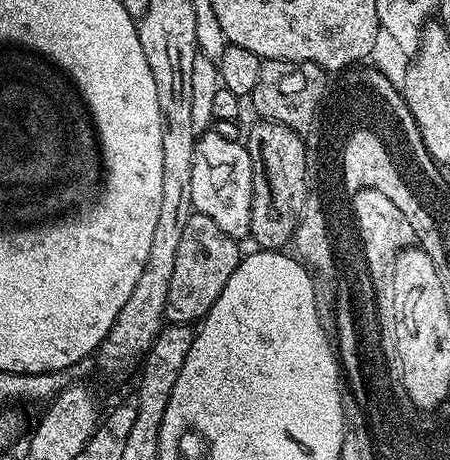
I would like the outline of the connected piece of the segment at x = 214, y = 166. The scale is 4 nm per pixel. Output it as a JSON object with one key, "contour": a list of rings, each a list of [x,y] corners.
{"contour":[[[211,128],[198,133],[191,160],[189,201],[196,213],[215,220],[222,232],[238,240],[249,238],[251,196],[253,195],[253,165],[248,150],[240,141],[223,140]]]}

